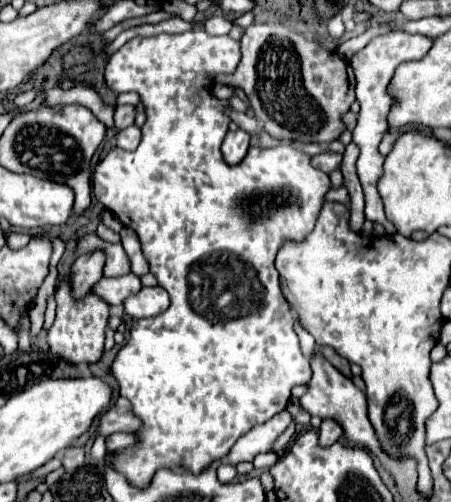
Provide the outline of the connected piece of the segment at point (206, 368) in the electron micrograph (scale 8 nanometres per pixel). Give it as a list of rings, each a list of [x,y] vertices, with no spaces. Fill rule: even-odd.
[[[192,28],[192,30],[188,30],[184,34],[176,34],[176,36],[174,34],[158,34],[158,36],[150,36],[150,38],[132,38],[132,42],[126,42],[116,54],[110,56],[110,60],[104,68],[104,82],[110,90],[114,90],[116,94],[136,92],[140,96],[140,102],[144,104],[144,112],[146,112],[146,122],[142,126],[142,140],[134,152],[126,152],[126,150],[118,150],[118,148],[110,150],[106,154],[106,158],[96,166],[94,178],[92,178],[94,196],[106,210],[114,212],[124,226],[130,226],[130,230],[136,232],[136,236],[142,244],[142,252],[144,252],[146,260],[150,262],[150,272],[156,276],[158,284],[170,294],[170,306],[166,312],[162,312],[154,318],[142,318],[142,320],[134,322],[134,326],[130,330],[130,340],[122,346],[122,350],[118,352],[118,356],[112,364],[112,374],[120,384],[120,394],[132,402],[134,414],[144,422],[142,430],[138,432],[138,444],[120,450],[120,454],[114,458],[114,468],[120,470],[134,486],[146,486],[152,480],[154,472],[160,468],[186,466],[194,474],[200,474],[214,460],[226,456],[230,452],[230,448],[236,444],[236,440],[242,434],[246,434],[252,426],[262,424],[262,422],[270,420],[274,414],[282,412],[290,400],[292,386],[306,384],[310,380],[310,362],[304,358],[300,344],[298,344],[298,336],[292,328],[294,316],[292,316],[292,310],[290,310],[286,298],[280,292],[278,272],[274,268],[274,258],[286,240],[302,242],[302,238],[306,238],[306,234],[310,234],[310,230],[314,228],[314,222],[322,210],[324,196],[330,190],[330,180],[326,174],[322,174],[320,170],[316,170],[312,166],[308,154],[304,154],[292,146],[286,146],[286,144],[280,144],[274,148],[250,148],[250,152],[246,154],[246,158],[238,166],[228,166],[224,162],[220,146],[222,146],[222,140],[224,140],[231,122],[224,113],[230,104],[228,104],[228,100],[218,100],[212,94],[212,84],[214,84],[214,76],[234,72],[238,62],[240,62],[240,42],[238,40],[232,40],[230,36],[210,36],[210,34],[206,34],[204,28]]]

